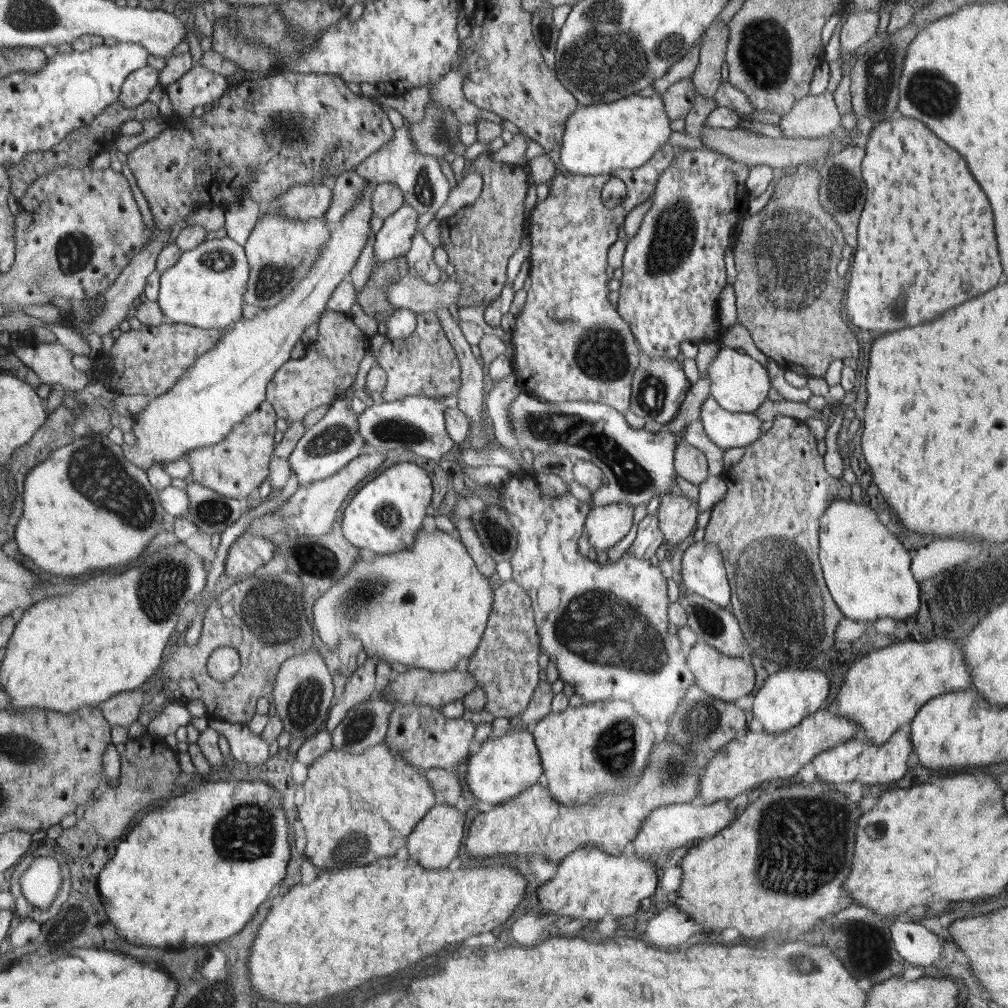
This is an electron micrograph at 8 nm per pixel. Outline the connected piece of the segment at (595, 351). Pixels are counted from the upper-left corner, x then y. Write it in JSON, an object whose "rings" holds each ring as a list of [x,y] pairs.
{"rings":[[[670,143],[663,144],[644,166],[634,170],[615,170],[612,175],[627,186],[624,202],[615,208],[608,209],[601,197],[604,183],[612,176],[584,177],[568,172],[555,176],[550,182],[548,198],[536,203],[527,222],[532,242],[529,275],[532,282],[526,303],[516,315],[516,325],[511,332],[512,366],[523,391],[556,404],[584,400],[605,403],[621,413],[629,410],[632,381],[641,350],[628,322],[608,301],[607,252],[617,242],[618,228],[626,215],[651,198],[659,176],[670,166],[677,150]]]}

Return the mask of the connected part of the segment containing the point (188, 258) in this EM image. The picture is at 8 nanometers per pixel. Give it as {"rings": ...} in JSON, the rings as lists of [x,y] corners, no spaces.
{"rings":[[[208,240],[183,252],[180,262],[160,276],[156,301],[167,322],[184,323],[201,329],[226,329],[242,319],[242,294],[246,293],[248,267],[244,248],[234,240]]]}

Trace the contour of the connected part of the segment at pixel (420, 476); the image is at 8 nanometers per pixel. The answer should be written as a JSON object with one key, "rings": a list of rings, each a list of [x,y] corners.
{"rings":[[[407,459],[403,463],[396,463],[367,482],[366,486],[362,486],[350,499],[350,504],[343,511],[343,535],[354,546],[360,546],[360,550],[368,548],[374,554],[390,554],[410,549],[424,522],[426,508],[431,504],[433,494],[432,480],[423,468]]]}

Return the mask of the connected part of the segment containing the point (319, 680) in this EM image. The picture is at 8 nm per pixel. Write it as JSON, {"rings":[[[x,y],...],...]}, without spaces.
{"rings":[[[313,647],[312,650],[292,656],[283,662],[272,697],[276,705],[276,715],[284,724],[284,730],[291,738],[303,743],[324,728],[334,700],[333,695],[332,675],[322,656]]]}

